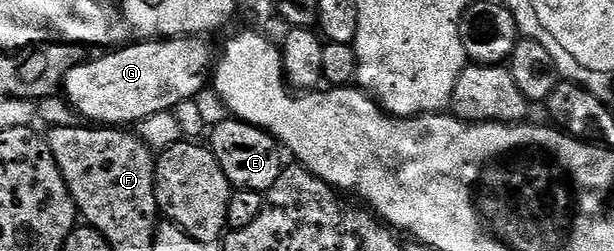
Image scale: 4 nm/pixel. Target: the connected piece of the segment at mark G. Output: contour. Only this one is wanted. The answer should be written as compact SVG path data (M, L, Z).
M176 37L173 39L159 39L157 41L139 41L137 43L131 43L115 48L107 57L98 57L93 59L87 59L82 64L77 65L71 73L66 77L66 84L64 86L64 96L67 101L74 107L74 112L79 118L87 117L87 122L93 123L98 127L130 127L135 123L141 123L148 119L148 115L156 115L157 113L168 113L177 110L177 105L182 105L185 101L193 102L197 98L198 94L203 89L207 88L208 82L212 77L212 57L210 61L210 49L205 45L205 40L202 37Z

